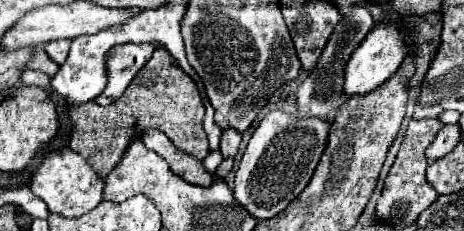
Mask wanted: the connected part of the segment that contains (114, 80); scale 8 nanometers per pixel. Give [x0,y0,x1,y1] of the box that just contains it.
[96,44,154,106]

